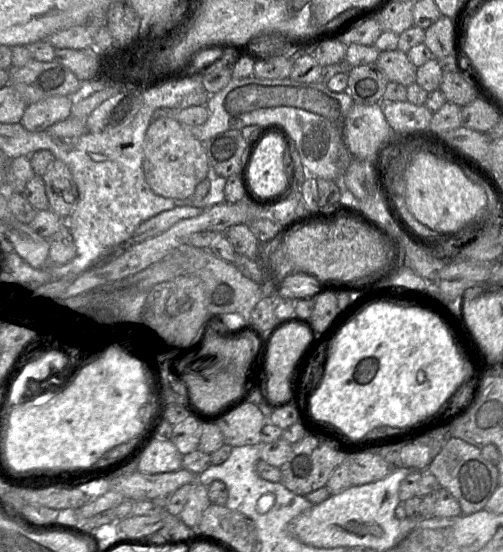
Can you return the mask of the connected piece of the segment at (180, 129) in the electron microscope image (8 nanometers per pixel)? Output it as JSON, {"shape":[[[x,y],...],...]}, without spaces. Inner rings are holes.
{"shape":[[[173,118],[152,120],[143,141],[143,170],[146,181],[158,195],[176,200],[191,197],[196,186],[207,178],[208,157],[205,146],[186,127]]]}

